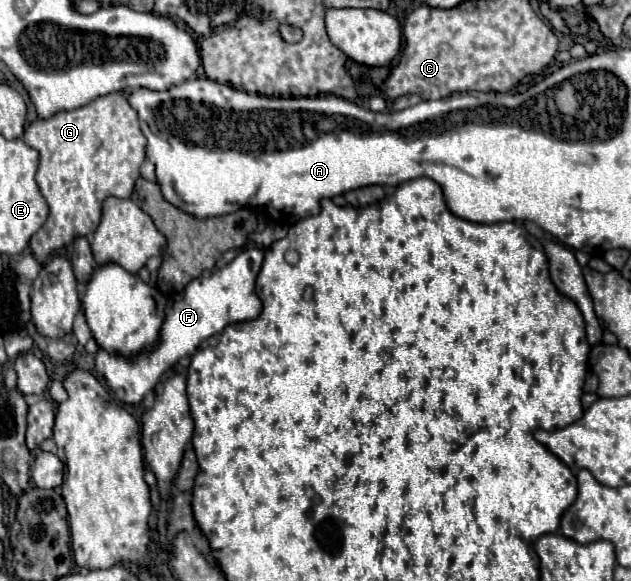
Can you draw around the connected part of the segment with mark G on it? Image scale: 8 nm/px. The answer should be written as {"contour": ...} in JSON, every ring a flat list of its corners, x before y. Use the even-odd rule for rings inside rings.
{"contour":[[114,92,114,94,100,96,76,110,58,112,48,120,36,120,26,128,24,142,30,148,38,150,40,166,36,172,36,182,50,208,48,220,30,240,30,248,34,256,38,258,40,264,44,264,46,258,52,256,52,252,66,248,74,240,74,236,88,236,96,230,96,226,100,224,102,202,108,196,128,198,132,194,134,182,140,178,138,168,146,158,146,138,140,132,136,110,128,104,124,94]]}

